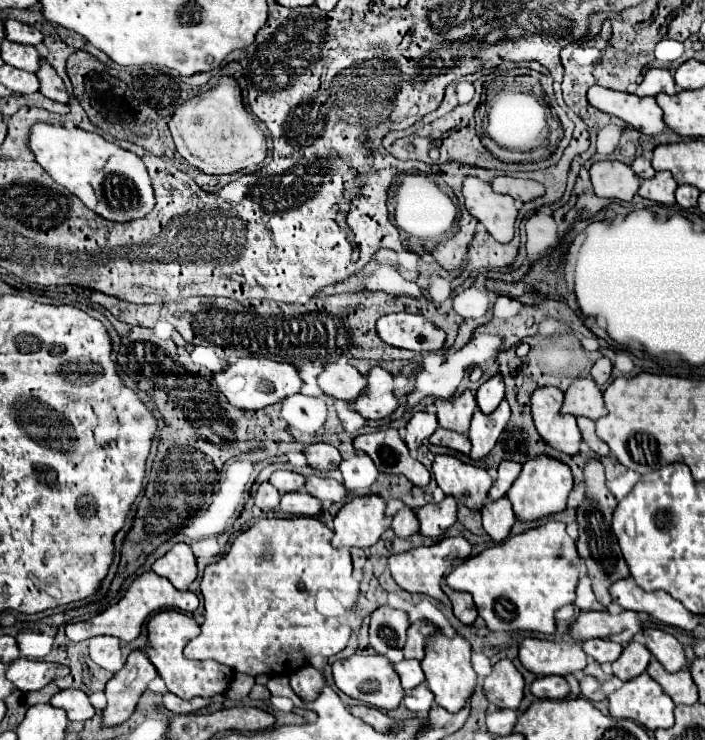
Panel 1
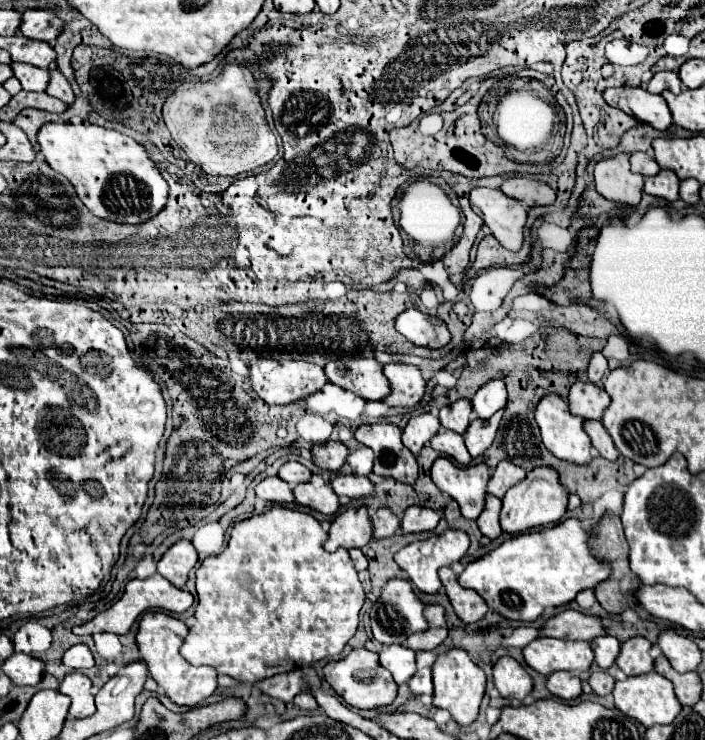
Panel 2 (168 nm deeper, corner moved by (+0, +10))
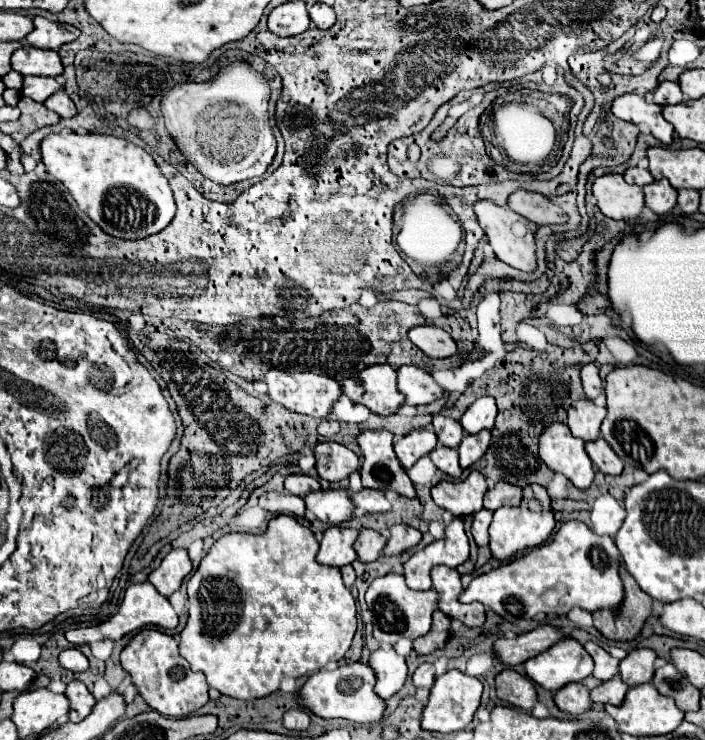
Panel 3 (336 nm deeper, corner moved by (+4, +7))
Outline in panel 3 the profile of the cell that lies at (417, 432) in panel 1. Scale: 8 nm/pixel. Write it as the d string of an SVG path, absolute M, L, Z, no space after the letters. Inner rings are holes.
M413 430L407 436L403 436L399 442L395 442L395 454L399 458L399 464L409 470L419 458L429 454L437 444L437 436L429 430Z

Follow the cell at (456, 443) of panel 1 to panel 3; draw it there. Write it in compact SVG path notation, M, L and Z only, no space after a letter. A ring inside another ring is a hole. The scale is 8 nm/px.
M437 446L431 454L429 454L429 458L433 460L433 464L441 470L441 472L445 472L447 476L451 476L451 478L459 478L461 476L461 468L459 468L459 456L457 456L457 450L447 450L447 448L443 448L443 446Z

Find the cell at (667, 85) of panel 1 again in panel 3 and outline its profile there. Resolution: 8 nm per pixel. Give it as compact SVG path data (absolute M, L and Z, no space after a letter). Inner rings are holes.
M661 82L651 98L653 98L655 104L671 106L671 104L683 102L683 92L681 92L681 88L679 88L677 82Z

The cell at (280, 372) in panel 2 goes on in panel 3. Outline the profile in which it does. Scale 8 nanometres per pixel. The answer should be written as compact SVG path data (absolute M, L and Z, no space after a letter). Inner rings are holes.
M269 370L263 378L263 382L269 386L269 398L273 402L283 404L287 410L307 414L313 418L327 418L333 404L343 394L341 384L337 380L331 380L329 376L313 374L313 372L281 372L281 370Z

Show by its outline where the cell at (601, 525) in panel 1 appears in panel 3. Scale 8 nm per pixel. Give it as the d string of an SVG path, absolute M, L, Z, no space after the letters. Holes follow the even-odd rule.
M621 566L621 578L625 582L625 600L619 616L613 616L609 610L599 610L593 614L595 628L609 640L627 642L635 640L651 614L653 598L647 596L639 584L629 576L629 572Z

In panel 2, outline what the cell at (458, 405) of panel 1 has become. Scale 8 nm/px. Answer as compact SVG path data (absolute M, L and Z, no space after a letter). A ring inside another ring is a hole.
M457 399L455 403L451 405L445 405L441 407L439 411L439 419L441 419L441 425L445 429L451 429L455 433L465 433L465 429L469 427L471 423L471 417L473 417L473 407L471 407L471 399Z

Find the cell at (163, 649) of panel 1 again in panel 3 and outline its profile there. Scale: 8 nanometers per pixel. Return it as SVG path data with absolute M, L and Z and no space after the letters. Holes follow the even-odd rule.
M141 630L121 652L121 666L131 676L133 686L137 688L139 696L147 702L149 708L163 716L185 718L197 712L201 706L207 704L207 682L201 672L193 672L179 656L177 642L173 636L167 636L159 630Z

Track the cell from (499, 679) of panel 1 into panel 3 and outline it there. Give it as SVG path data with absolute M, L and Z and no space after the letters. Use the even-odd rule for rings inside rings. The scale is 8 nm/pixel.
M507 668L503 670L497 678L495 678L495 690L497 690L497 698L509 702L515 708L521 710L531 710L537 702L537 692L535 686L529 678L517 674L515 670Z

